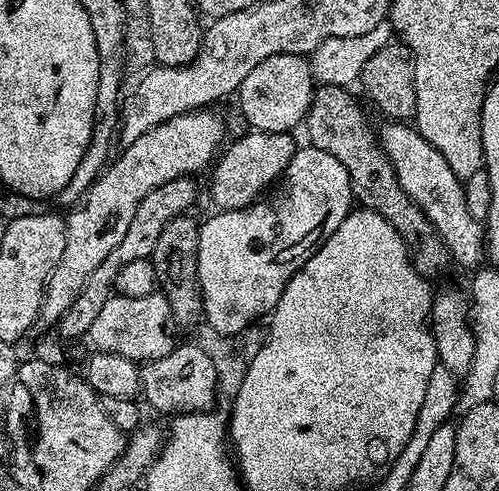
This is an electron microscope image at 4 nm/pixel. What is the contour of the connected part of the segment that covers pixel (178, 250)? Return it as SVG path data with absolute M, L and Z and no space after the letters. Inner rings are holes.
M190 214L173 217L173 221L169 221L165 229L161 229L161 237L157 237L157 245L153 245L150 257L158 290L169 301L172 324L176 328L187 327L187 329L195 328L203 319L203 294L197 273L199 223L191 218Z

